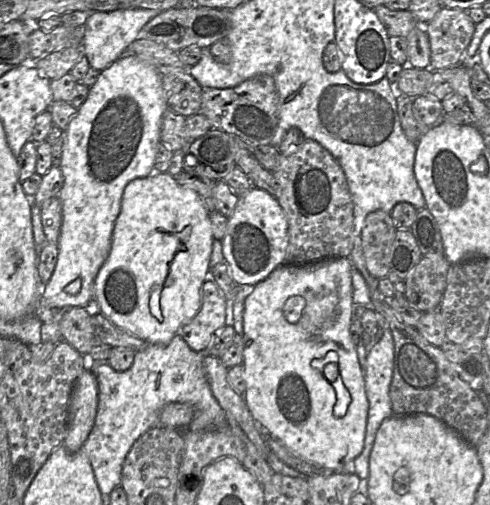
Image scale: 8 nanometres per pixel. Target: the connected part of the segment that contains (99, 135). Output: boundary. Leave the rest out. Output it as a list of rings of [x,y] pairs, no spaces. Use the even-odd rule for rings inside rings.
[[[123,54],[101,71],[97,81],[89,88],[87,99],[64,131],[65,141],[60,165],[63,187],[58,195],[62,205],[59,255],[51,279],[42,286],[35,316],[40,309],[67,310],[93,306],[98,310],[94,300],[94,281],[110,252],[112,232],[120,213],[124,189],[132,180],[149,176],[161,142],[162,116],[167,108],[162,76],[152,65],[131,54]],[[74,281],[80,281],[81,288],[76,295],[71,295],[66,288]]]

